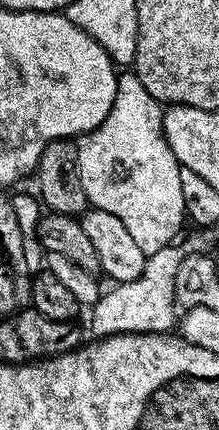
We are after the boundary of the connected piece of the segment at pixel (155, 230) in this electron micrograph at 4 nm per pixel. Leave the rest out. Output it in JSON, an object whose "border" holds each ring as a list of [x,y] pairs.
{"border":[[[134,72],[120,73],[117,96],[113,100],[113,108],[109,108],[109,116],[105,116],[97,129],[82,135],[77,142],[81,188],[85,188],[88,203],[94,209],[113,212],[113,216],[125,224],[129,236],[133,236],[133,241],[141,247],[141,252],[148,255],[172,245],[188,217],[185,197],[181,192],[180,164],[163,135],[163,111],[164,107],[149,96],[149,92],[145,92],[145,84],[141,84]]]}

